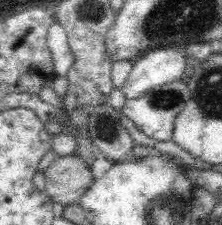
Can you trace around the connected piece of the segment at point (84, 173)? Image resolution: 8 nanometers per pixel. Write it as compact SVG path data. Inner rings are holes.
M73 153L57 156L44 171L44 179L47 194L65 206L77 204L94 177L89 164Z

